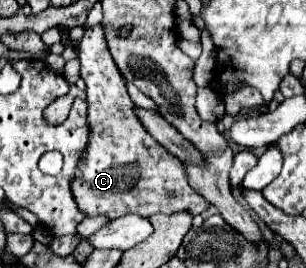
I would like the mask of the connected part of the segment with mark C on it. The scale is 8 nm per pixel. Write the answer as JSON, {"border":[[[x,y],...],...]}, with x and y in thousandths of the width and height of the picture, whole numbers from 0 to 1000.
{"border":[[[330,93],[278,108],[258,160],[258,228],[265,287],[284,310],[291,526],[252,608],[232,713],[265,795],[278,795],[278,810],[343,802],[350,817],[382,817],[408,795],[487,810],[500,795],[565,802],[611,787],[650,802],[676,787],[683,757],[618,698],[592,601],[526,534],[500,526],[435,422],[441,392],[422,369],[408,295],[350,183]]]}

